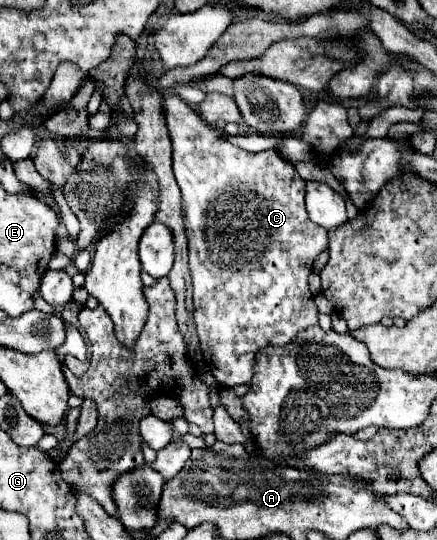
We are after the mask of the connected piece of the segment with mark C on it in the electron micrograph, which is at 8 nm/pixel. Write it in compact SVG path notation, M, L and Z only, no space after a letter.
M167 96L163 108L173 142L173 174L181 188L189 240L196 332L208 370L221 386L233 388L251 382L257 350L289 344L299 330L317 324L319 312L309 292L307 276L313 260L327 250L327 230L309 220L303 202L305 182L275 148L253 154L233 146L221 130L207 126L179 96Z

